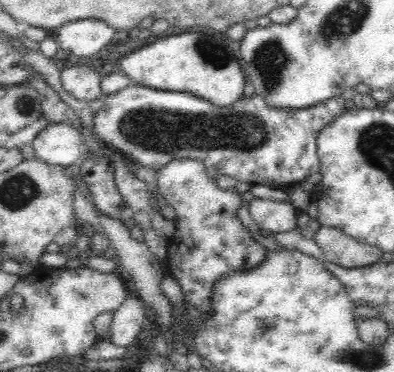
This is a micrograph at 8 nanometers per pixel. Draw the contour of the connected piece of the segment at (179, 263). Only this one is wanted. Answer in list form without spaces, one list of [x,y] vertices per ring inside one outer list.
[[[176,159],[156,172],[159,186],[159,195],[165,205],[173,207],[178,214],[176,232],[168,240],[168,259],[170,275],[182,288],[185,299],[198,310],[209,310],[210,289],[216,279],[232,270],[251,268],[264,259],[266,249],[256,242],[236,218],[236,212],[242,202],[240,195],[233,190],[218,190],[216,180],[208,178],[207,168],[202,161],[196,159]]]

